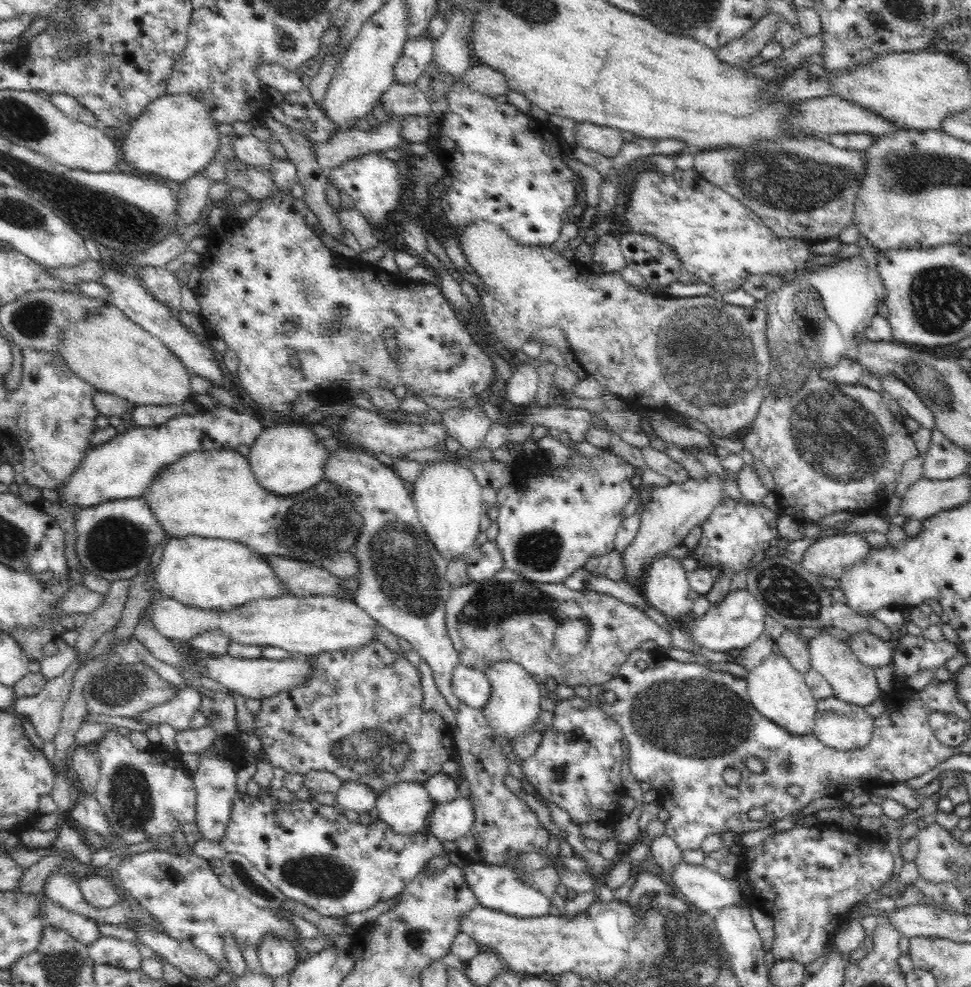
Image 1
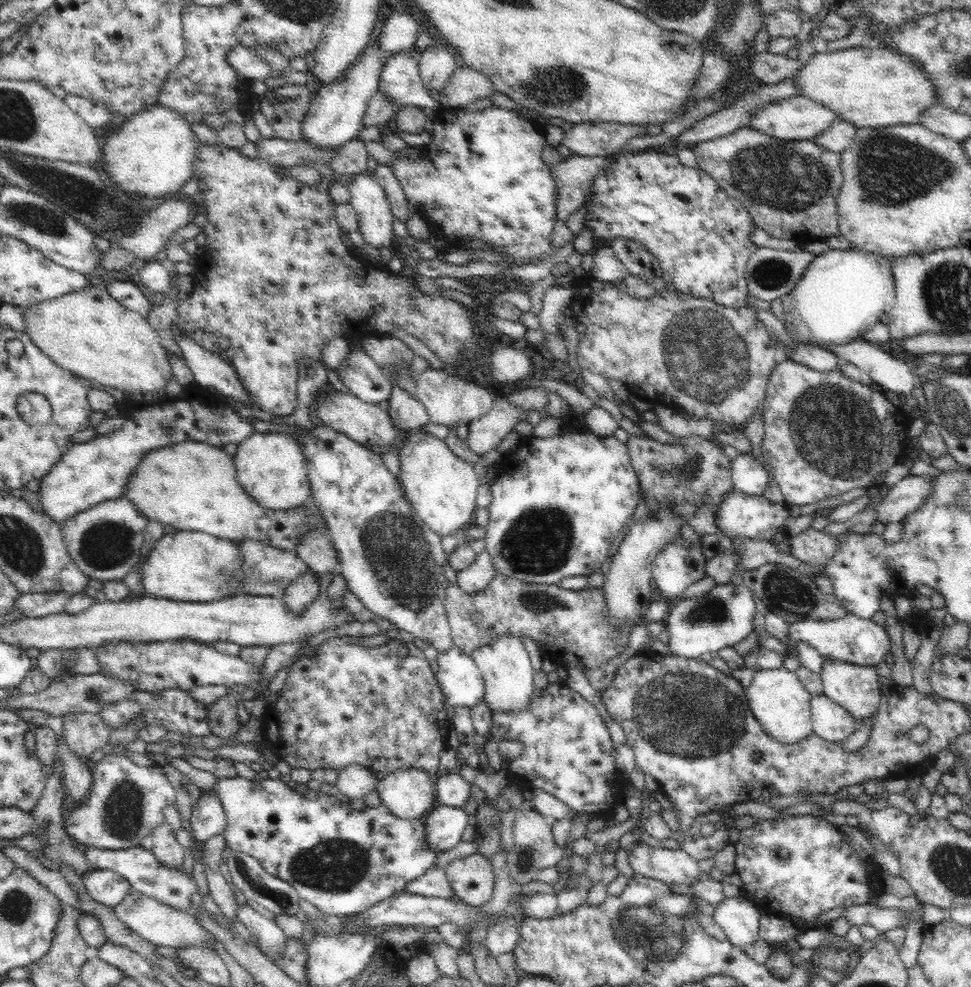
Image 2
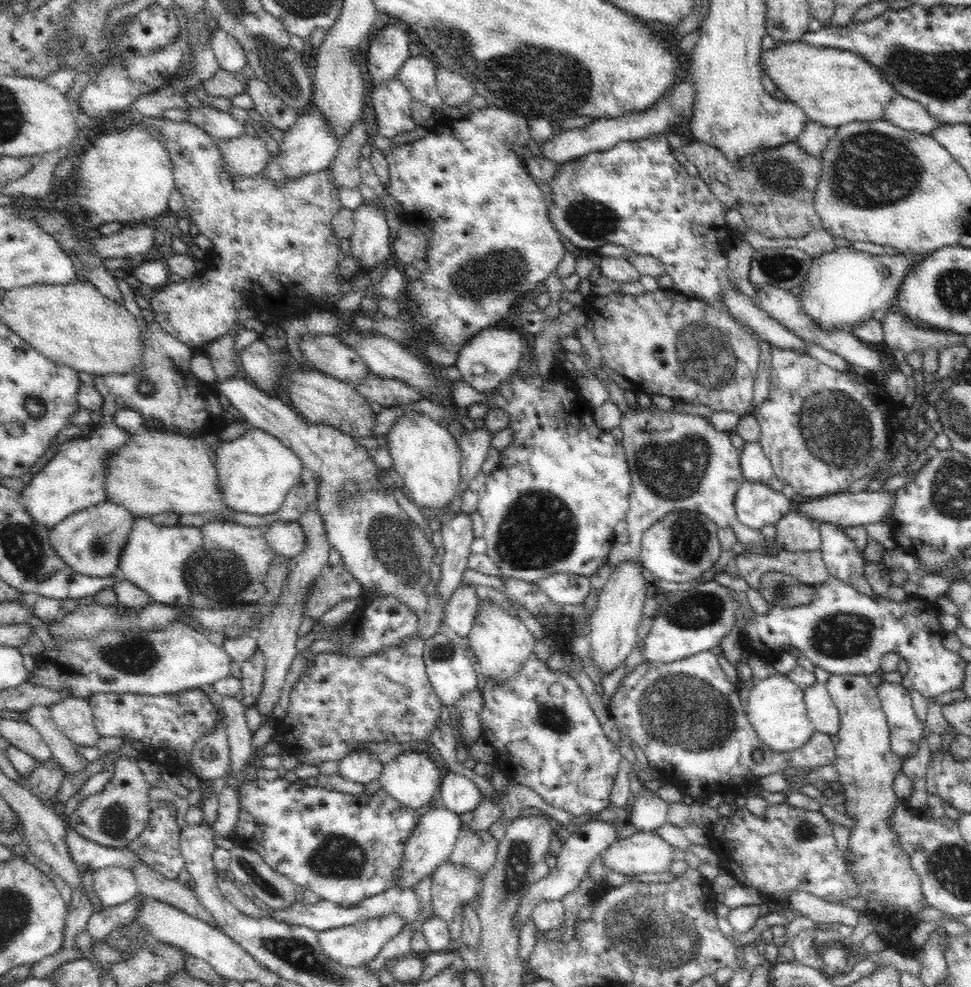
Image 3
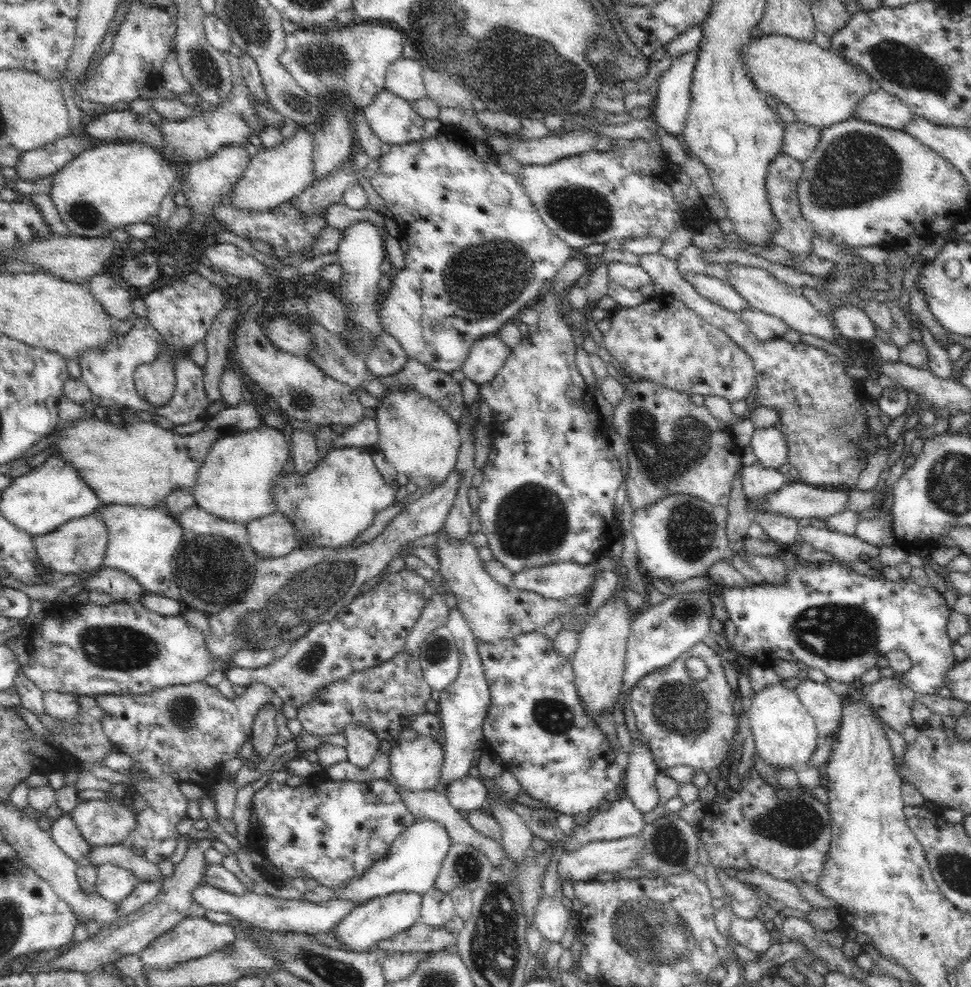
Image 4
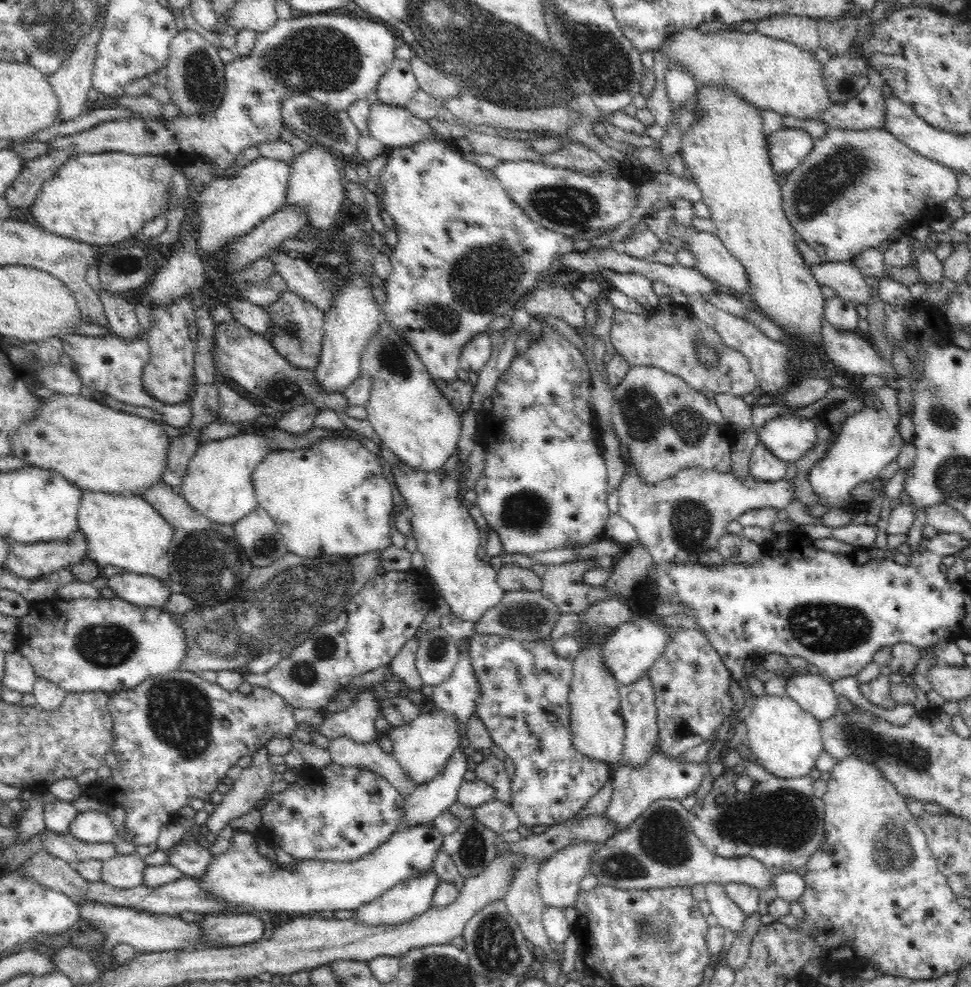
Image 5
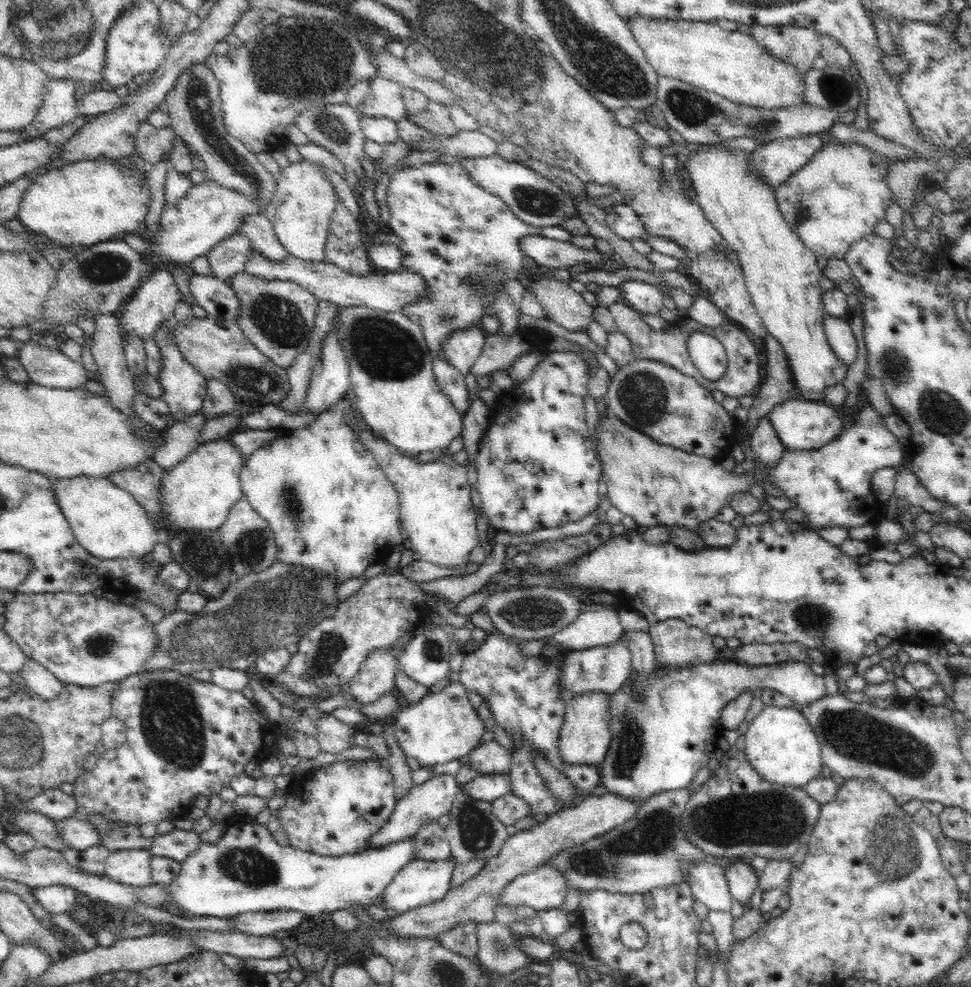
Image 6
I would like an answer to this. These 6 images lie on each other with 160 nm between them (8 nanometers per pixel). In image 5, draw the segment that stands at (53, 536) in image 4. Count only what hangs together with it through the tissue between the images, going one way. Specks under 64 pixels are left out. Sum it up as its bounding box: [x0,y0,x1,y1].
[5,528,89,579]

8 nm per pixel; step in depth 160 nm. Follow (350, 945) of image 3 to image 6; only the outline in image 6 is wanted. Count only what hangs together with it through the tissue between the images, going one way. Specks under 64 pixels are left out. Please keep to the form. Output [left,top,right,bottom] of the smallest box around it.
[378,857,455,914]

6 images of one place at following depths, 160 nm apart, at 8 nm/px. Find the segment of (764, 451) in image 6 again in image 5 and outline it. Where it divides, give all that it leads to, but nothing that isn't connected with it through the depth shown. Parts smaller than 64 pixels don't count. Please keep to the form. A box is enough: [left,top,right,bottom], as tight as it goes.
[749,444,787,482]

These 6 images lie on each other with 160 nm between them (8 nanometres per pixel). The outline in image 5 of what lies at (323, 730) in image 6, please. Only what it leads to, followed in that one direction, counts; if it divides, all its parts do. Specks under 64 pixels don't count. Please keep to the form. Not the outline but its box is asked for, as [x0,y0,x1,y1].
[329,737,418,800]

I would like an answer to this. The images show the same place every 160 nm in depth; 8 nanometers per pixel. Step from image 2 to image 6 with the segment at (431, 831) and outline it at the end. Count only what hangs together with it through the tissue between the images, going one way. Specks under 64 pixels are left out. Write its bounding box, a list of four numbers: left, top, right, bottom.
[167,815,415,921]

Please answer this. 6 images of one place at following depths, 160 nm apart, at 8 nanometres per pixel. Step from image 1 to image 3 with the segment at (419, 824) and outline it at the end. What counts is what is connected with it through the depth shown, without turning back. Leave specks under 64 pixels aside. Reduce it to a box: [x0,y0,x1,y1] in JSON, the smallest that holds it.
[379,751,442,809]

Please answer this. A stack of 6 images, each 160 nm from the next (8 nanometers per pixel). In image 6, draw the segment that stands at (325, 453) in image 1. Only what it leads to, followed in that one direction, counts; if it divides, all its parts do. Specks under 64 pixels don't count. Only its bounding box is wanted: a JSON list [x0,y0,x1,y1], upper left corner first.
[161,440,246,533]

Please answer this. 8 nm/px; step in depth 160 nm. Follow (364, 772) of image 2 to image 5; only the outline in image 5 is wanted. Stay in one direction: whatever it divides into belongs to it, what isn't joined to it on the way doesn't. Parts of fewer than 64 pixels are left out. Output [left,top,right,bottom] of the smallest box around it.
[318,688,381,743]

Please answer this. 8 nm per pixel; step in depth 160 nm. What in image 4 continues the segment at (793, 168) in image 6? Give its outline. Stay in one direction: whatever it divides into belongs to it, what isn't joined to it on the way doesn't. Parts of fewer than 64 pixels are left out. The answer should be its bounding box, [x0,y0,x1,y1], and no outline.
[782,120,820,163]

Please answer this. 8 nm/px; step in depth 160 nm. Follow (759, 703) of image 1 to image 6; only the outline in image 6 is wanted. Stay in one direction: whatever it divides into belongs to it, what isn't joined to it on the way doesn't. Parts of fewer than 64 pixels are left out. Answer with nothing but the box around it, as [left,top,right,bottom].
[744,704,823,788]

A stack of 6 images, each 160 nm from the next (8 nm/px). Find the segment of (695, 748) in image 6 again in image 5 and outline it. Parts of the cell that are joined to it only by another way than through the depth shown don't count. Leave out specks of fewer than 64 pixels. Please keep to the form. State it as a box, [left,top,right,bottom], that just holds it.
[603,671,840,833]

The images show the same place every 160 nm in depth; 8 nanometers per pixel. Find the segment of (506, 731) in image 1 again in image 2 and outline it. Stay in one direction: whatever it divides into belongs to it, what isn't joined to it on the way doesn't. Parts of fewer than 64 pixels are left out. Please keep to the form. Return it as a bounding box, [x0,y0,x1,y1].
[471,635,534,714]

